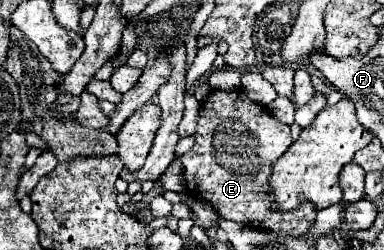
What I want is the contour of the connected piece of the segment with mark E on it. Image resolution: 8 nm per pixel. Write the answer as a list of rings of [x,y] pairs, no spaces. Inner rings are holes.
[[[212,91],[206,101],[200,105],[198,113],[198,127],[196,127],[196,143],[194,147],[180,157],[184,167],[184,181],[186,191],[192,199],[198,201],[210,201],[214,209],[220,213],[220,217],[238,221],[244,225],[254,225],[256,229],[268,229],[278,233],[304,233],[306,225],[314,221],[316,209],[312,205],[302,205],[302,209],[294,209],[294,213],[272,213],[270,209],[270,197],[266,197],[266,177],[270,175],[270,169],[274,161],[292,145],[290,127],[278,119],[274,119],[270,113],[266,113],[264,107],[250,101],[244,91]]]

